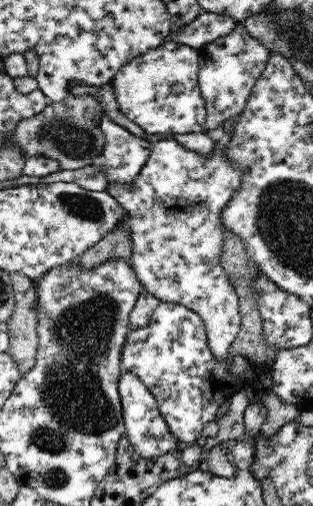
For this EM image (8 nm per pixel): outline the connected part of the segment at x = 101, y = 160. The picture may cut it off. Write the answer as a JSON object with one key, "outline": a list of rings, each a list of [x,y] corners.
{"outline":[[[106,111],[101,116],[99,126],[105,137],[104,147],[91,162],[103,169],[108,184],[134,184],[150,157],[153,142],[112,121]]]}

